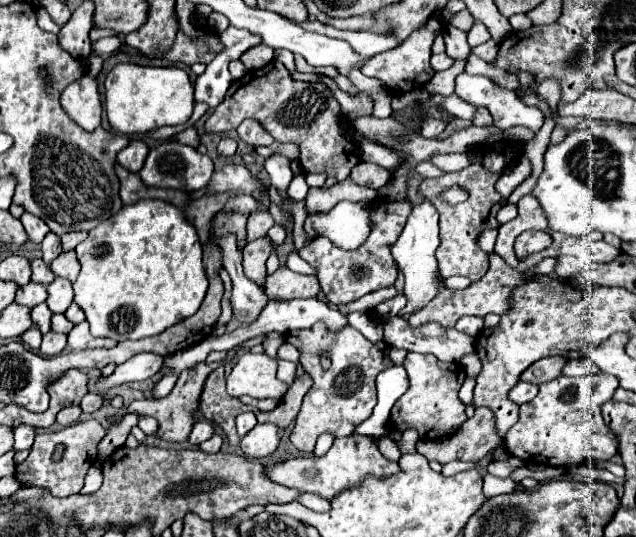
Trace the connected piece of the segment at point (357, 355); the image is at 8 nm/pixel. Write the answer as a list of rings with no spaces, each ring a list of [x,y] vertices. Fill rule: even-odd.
[[[317,322],[311,328],[287,332],[285,340],[301,350],[299,364],[313,380],[313,386],[303,398],[303,406],[291,432],[293,446],[299,452],[311,454],[315,440],[323,432],[329,432],[333,436],[347,436],[355,430],[357,424],[361,424],[371,416],[371,410],[377,402],[375,378],[385,368],[393,366],[389,358],[389,344],[385,342],[373,344],[351,326],[345,326],[339,332],[329,332],[323,322]],[[321,354],[329,354],[331,358],[329,370],[321,368]]]

